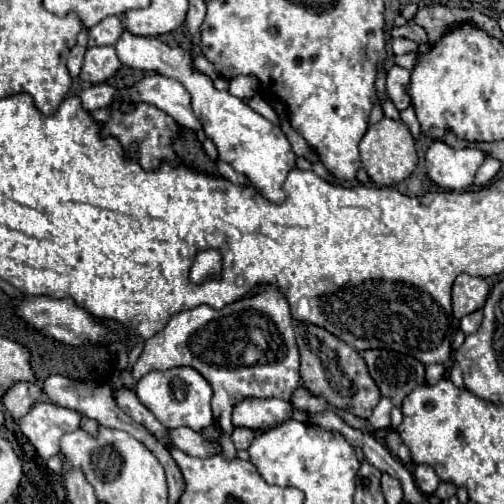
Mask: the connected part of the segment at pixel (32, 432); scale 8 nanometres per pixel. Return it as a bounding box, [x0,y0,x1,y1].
[20,402,82,460]

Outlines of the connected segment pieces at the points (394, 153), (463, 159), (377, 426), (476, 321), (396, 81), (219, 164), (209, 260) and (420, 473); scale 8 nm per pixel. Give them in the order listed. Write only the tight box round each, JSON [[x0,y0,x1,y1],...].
[[360,118,418,186],[426,142,486,190],[368,398,392,430],[460,310,482,336],[386,66,410,110],[216,160,248,186],[190,250,222,284],[414,466,440,494]]

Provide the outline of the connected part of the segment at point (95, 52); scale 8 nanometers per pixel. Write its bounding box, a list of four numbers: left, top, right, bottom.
[80,46,122,84]

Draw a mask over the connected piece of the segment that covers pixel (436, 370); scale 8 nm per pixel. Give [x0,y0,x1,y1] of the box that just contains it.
[426,364,446,384]

